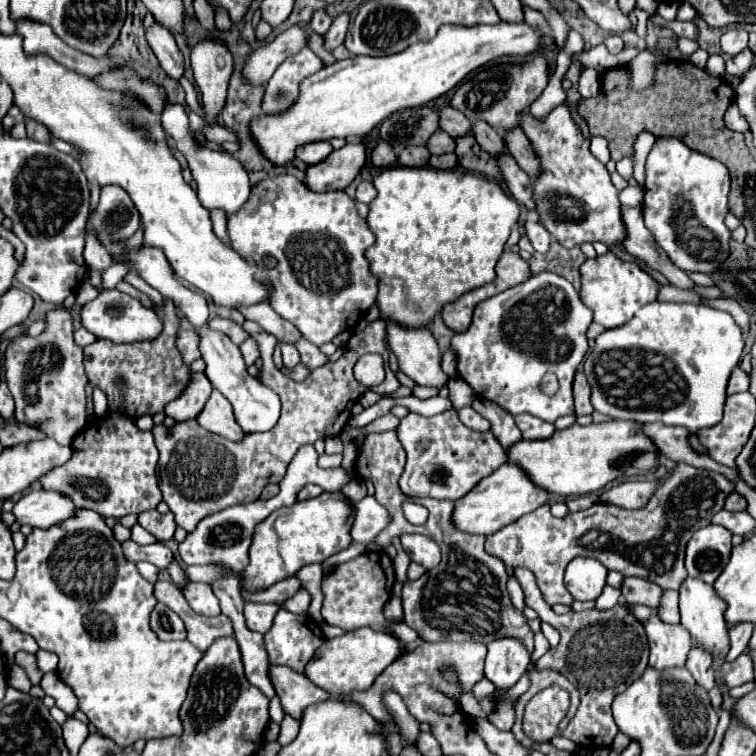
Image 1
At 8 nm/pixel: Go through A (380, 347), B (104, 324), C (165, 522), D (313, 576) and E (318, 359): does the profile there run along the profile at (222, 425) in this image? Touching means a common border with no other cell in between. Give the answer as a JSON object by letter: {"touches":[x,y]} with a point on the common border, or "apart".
{"A":{"touches":[218,434]},"B":"apart","C":"apart","D":"apart","E":"apart"}

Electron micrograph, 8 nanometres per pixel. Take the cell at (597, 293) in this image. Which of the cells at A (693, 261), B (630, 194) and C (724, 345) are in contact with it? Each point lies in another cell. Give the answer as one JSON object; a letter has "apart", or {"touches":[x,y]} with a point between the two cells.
{"A":"apart","B":"apart","C":{"touches":[631,317]}}

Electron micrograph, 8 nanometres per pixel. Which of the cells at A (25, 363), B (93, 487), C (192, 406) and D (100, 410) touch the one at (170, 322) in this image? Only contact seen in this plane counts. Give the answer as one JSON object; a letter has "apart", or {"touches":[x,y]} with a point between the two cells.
{"A":{"touches":[84,366]},"B":{"touches":[122,415]},"C":{"touches":[179,393]},"D":{"touches":[105,396]}}

